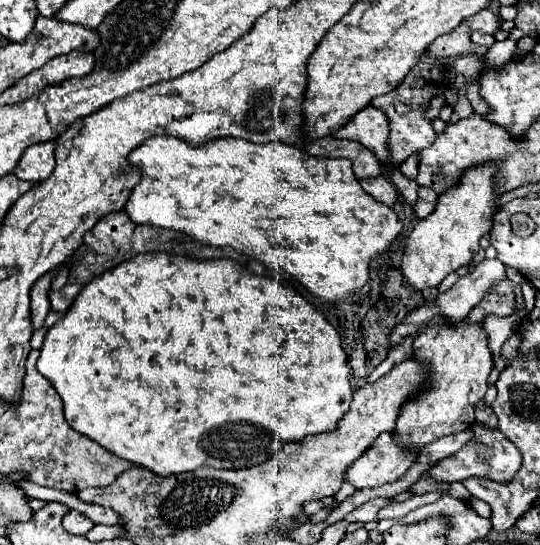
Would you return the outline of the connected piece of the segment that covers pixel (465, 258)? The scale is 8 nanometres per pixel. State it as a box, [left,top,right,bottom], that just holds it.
[400,164,498,292]

